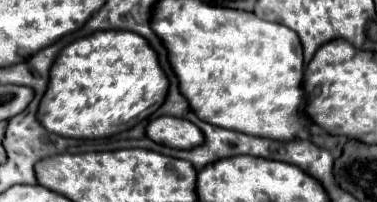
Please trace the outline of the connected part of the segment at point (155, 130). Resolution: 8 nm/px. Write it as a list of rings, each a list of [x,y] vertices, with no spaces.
[[[161,116],[151,120],[147,126],[147,138],[151,138],[157,144],[181,150],[189,150],[205,142],[203,132],[193,122],[175,116]]]

